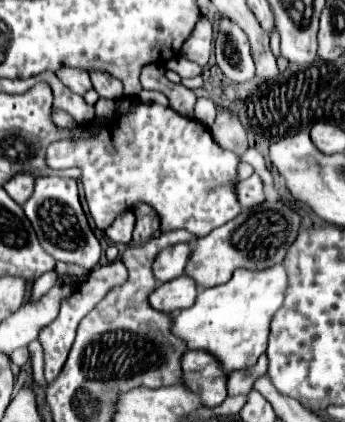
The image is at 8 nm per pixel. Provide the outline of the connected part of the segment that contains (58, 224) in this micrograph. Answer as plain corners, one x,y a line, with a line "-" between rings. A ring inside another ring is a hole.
36,178
36,188
24,204
24,212
32,222
40,246
54,258
66,264
78,264
92,270
100,260
100,244
88,226
86,214
80,206
78,186
74,178

